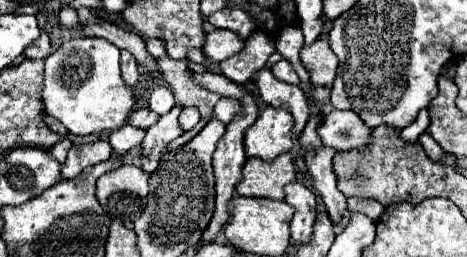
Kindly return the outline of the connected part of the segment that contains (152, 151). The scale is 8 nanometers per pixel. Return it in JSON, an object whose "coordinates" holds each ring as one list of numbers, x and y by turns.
{"coordinates":[[175,104,167,114,163,114,163,116,159,118,159,122,157,122,155,126,151,126,151,128,147,130,145,140,143,140,143,144,141,144,143,156,147,156,149,160,159,160,161,150,163,150,171,140,175,140,177,136,183,134,181,128,179,128,179,124,177,124,177,118,179,118,181,110,183,110,183,106]]}

